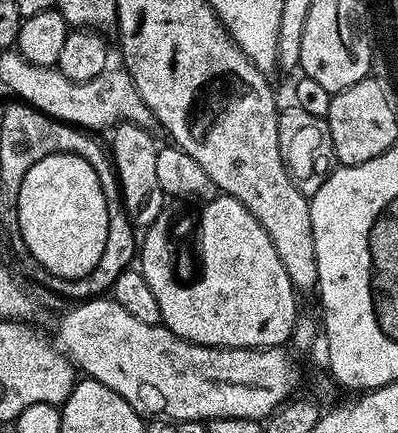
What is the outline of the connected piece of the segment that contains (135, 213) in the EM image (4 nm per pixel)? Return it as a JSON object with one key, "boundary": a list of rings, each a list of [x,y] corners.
{"boundary":[[[136,123],[118,124],[110,132],[113,168],[118,176],[119,191],[122,195],[121,204],[123,210],[130,216],[131,222],[136,228],[146,229],[157,221],[157,217],[164,214],[163,202],[165,196],[160,183],[157,182],[157,153],[159,147],[152,132],[146,127],[139,127]]]}

